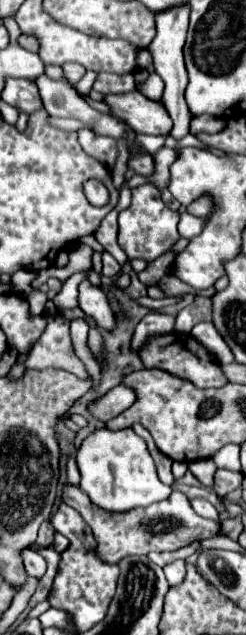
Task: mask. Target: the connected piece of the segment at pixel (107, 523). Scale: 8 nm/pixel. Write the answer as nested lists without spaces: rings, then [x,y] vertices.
[[[64,484],[62,500],[74,510],[78,510],[80,516],[84,516],[84,522],[92,528],[92,534],[96,538],[96,556],[108,564],[118,564],[124,556],[144,556],[148,552],[172,552],[182,546],[188,546],[194,540],[212,538],[212,534],[216,534],[220,528],[216,522],[196,516],[190,506],[190,500],[180,490],[174,490],[166,500],[154,502],[144,508],[126,510],[120,514],[96,508],[96,504],[80,490],[80,486],[72,484]]]

